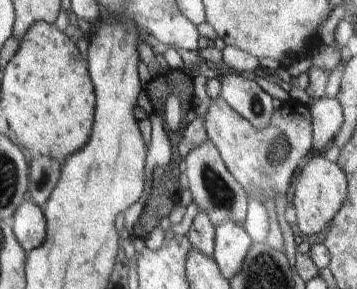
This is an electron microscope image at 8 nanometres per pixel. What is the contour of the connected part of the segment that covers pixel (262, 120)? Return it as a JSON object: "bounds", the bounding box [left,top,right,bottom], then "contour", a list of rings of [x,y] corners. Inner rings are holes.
{"bounds":[221,73,273,131],"contour":[[[225,73],[221,81],[221,93],[227,101],[227,105],[241,115],[245,121],[249,121],[257,131],[265,129],[271,121],[273,107],[271,107],[271,97],[257,87],[255,81],[245,79],[237,73]]]}

